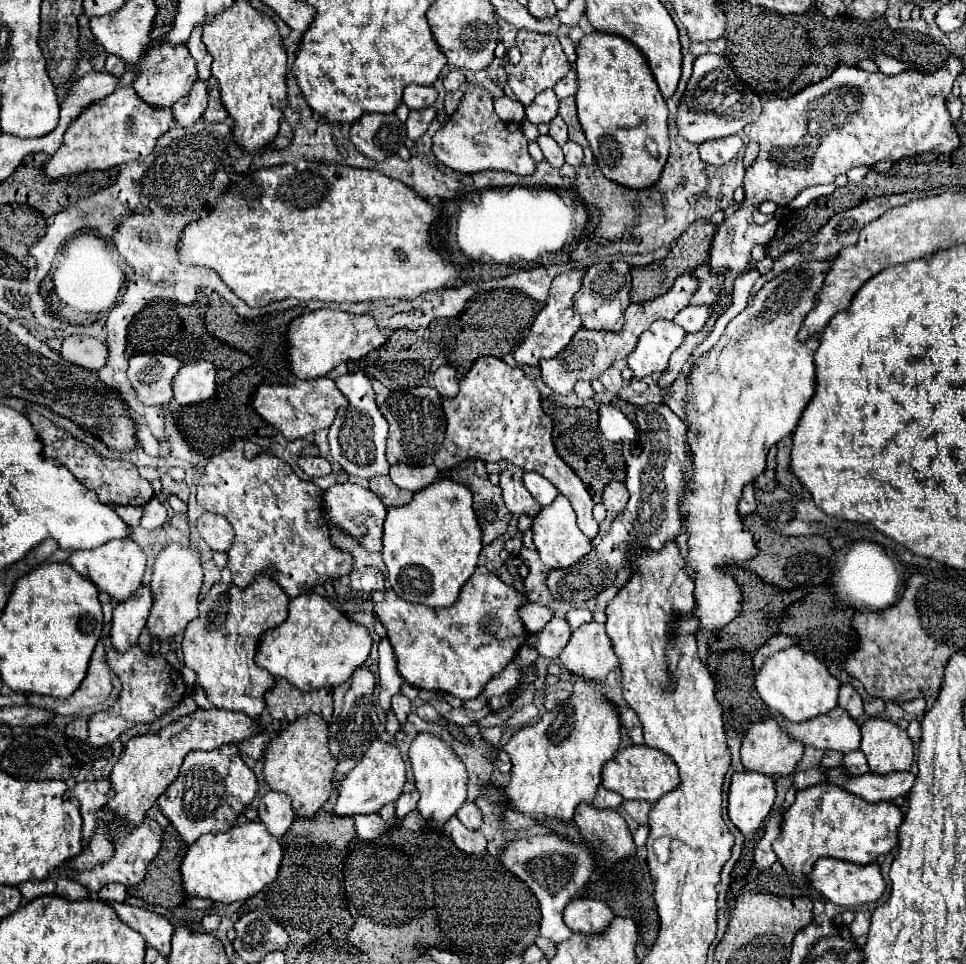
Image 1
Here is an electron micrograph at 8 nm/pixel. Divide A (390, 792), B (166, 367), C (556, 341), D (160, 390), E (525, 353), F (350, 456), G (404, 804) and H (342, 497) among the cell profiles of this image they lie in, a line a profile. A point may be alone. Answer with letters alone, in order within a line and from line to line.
A
B D
C E
F
G
H

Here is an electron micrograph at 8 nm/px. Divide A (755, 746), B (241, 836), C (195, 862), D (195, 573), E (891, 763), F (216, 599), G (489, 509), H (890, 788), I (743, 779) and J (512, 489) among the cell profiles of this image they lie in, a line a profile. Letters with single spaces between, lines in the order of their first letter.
A
B C
D
E
F
G
H
I
J

